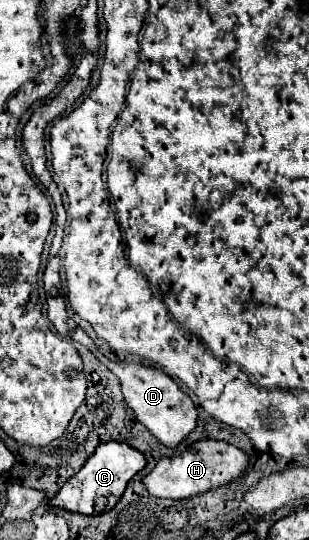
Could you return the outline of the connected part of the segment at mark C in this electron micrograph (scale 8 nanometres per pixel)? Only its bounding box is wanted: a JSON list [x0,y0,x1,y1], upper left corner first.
[49,442,145,516]

